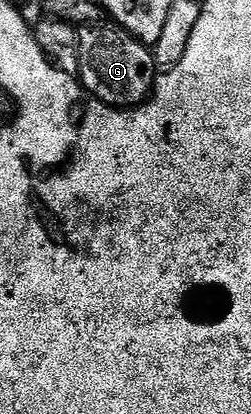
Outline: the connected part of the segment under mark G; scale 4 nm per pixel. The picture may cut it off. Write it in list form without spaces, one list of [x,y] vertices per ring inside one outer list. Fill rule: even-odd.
[[[116,24],[82,26],[77,31],[79,40],[79,81],[94,98],[105,106],[128,110],[148,100],[157,81],[159,67],[153,51],[131,32]]]

